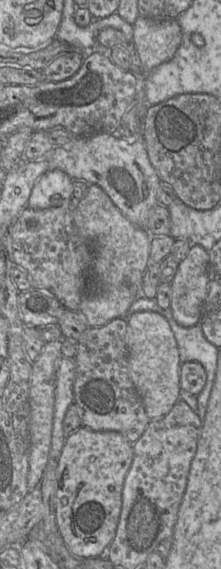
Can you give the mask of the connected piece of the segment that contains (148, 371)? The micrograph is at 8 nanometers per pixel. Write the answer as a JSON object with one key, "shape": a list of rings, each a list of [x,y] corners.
{"shape":[[[139,311],[127,317],[126,344],[130,379],[139,394],[150,420],[170,412],[180,399],[180,358],[173,331],[168,321],[153,311]]]}

